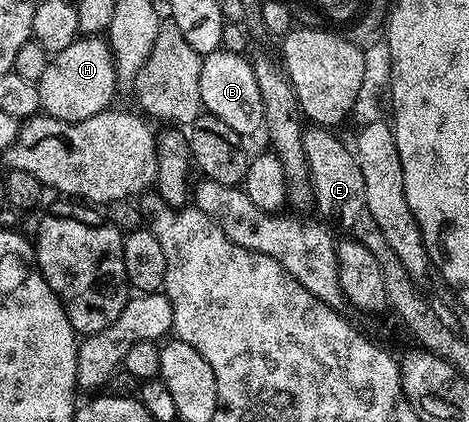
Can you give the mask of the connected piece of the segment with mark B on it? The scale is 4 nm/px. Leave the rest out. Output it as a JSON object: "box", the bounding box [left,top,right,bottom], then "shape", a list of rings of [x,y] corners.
{"box":[200,50,264,137],"shape":[[[216,50],[202,56],[200,65],[200,101],[205,114],[215,115],[228,129],[249,137],[253,131],[261,132],[264,124],[264,101],[260,101],[260,89],[256,85],[256,73],[246,55]]]}

